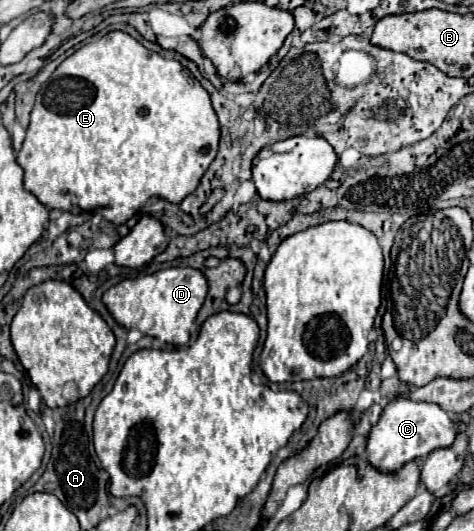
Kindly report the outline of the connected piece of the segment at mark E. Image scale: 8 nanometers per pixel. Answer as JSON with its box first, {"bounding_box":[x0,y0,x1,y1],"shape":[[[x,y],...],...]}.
{"bounding_box":[17,31,220,225],"shape":[[[111,31],[99,41],[87,43],[81,49],[77,49],[71,57],[67,57],[49,77],[47,87],[37,93],[35,107],[31,111],[31,123],[27,127],[27,137],[23,141],[23,147],[17,155],[17,163],[25,171],[25,189],[31,191],[47,209],[61,209],[69,213],[77,211],[103,211],[105,219],[109,219],[115,225],[127,223],[151,197],[161,197],[171,203],[181,203],[187,195],[191,195],[201,181],[201,175],[207,171],[211,161],[215,159],[219,149],[220,125],[217,121],[217,115],[211,107],[209,93],[201,87],[201,83],[175,59],[165,59],[163,55],[149,51],[143,47],[137,39],[123,31]]]}

